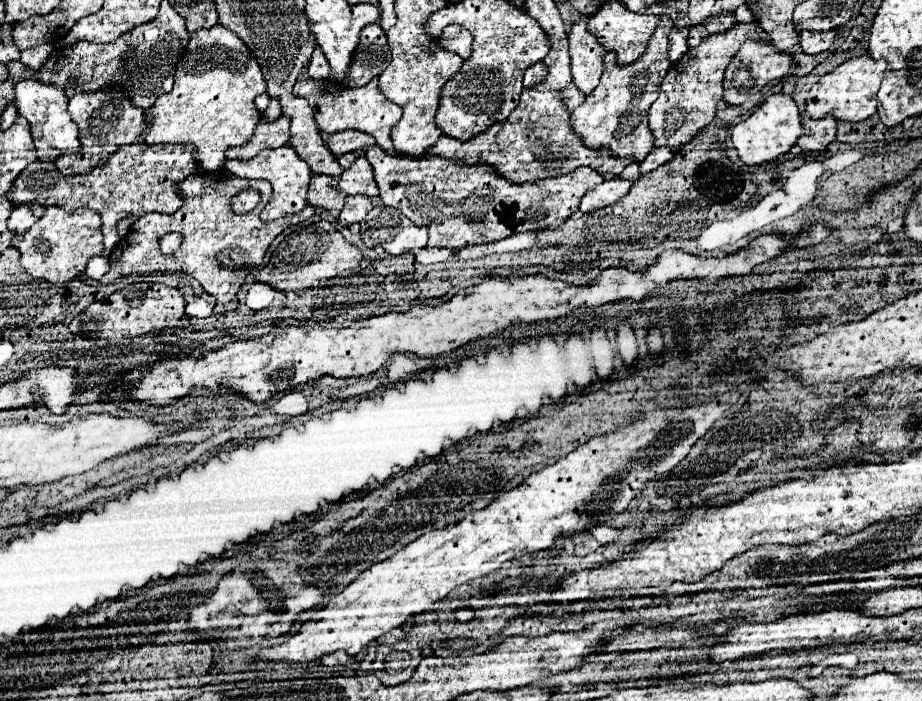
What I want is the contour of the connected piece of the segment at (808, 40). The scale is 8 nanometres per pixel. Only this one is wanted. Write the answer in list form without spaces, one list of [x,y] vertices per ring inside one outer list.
[[[803,30],[801,34],[801,48],[805,54],[819,54],[823,50],[827,50],[833,44],[835,32],[809,32]]]

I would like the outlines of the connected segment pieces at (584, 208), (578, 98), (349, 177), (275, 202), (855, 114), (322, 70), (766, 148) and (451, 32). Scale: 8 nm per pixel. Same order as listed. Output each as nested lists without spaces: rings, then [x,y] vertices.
[[[615,176],[611,180],[605,180],[603,184],[595,186],[593,190],[587,190],[587,194],[581,198],[579,210],[581,212],[593,212],[593,210],[611,206],[617,200],[621,200],[629,192],[631,186],[633,186],[633,181],[625,180],[621,176]]]
[[[567,88],[563,92],[563,98],[565,98],[565,104],[567,104],[569,110],[575,110],[577,106],[581,106],[585,102],[585,94],[579,92],[579,90],[575,90],[575,88]]]
[[[359,156],[351,168],[347,168],[339,178],[339,192],[345,196],[351,194],[365,194],[365,196],[377,196],[379,188],[373,178],[373,168],[367,162],[365,156]]]
[[[281,146],[281,148],[273,148],[273,150],[263,150],[259,152],[255,158],[247,160],[247,162],[233,162],[227,160],[225,168],[241,178],[265,178],[271,182],[273,192],[271,192],[271,200],[267,202],[267,206],[261,212],[261,220],[269,222],[269,220],[277,220],[283,218],[287,214],[295,214],[299,210],[303,210],[307,206],[307,186],[311,180],[311,170],[307,166],[307,162],[303,162],[299,158],[299,154],[295,152],[293,146]]]
[[[869,54],[851,58],[837,66],[833,72],[825,74],[807,94],[805,114],[811,118],[821,118],[825,114],[833,114],[837,120],[859,122],[877,112],[877,90],[881,86],[885,72],[883,60],[873,60]]]
[[[317,46],[317,48],[313,50],[313,54],[311,54],[307,72],[309,72],[309,76],[311,76],[313,80],[325,80],[325,78],[329,78],[331,68],[329,68],[329,62],[327,62],[323,50],[319,50],[319,46]]]
[[[773,94],[769,96],[747,120],[739,122],[735,128],[733,128],[733,134],[731,134],[731,140],[733,140],[733,146],[737,148],[737,154],[739,158],[753,166],[753,164],[765,164],[765,162],[771,162],[775,160],[777,156],[785,154],[791,150],[791,146],[799,140],[799,136],[803,136],[807,130],[803,128],[803,122],[801,122],[801,114],[797,110],[797,104],[791,96],[787,94]]]
[[[451,24],[439,36],[439,46],[443,50],[449,50],[449,52],[459,54],[463,60],[467,60],[471,56],[471,44],[473,44],[473,36],[463,26]]]

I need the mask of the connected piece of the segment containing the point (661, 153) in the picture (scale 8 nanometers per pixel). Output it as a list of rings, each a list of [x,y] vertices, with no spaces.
[[[653,148],[653,150],[645,156],[645,160],[639,162],[639,172],[641,172],[641,174],[647,174],[647,172],[659,168],[663,162],[667,162],[667,160],[671,160],[671,158],[673,158],[673,152],[671,152],[669,148]]]

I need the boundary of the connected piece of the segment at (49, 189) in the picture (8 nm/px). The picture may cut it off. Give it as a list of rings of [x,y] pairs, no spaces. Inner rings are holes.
[[[127,144],[121,146],[111,158],[100,162],[89,174],[61,174],[53,162],[31,162],[29,170],[23,170],[13,186],[7,192],[7,200],[13,206],[23,204],[39,204],[39,206],[59,206],[67,212],[75,212],[79,208],[89,208],[101,214],[101,232],[105,238],[105,250],[119,242],[115,232],[115,224],[123,216],[143,216],[147,212],[171,214],[181,206],[179,194],[175,194],[175,182],[181,182],[189,174],[195,174],[197,160],[193,158],[193,150],[187,144]]]

